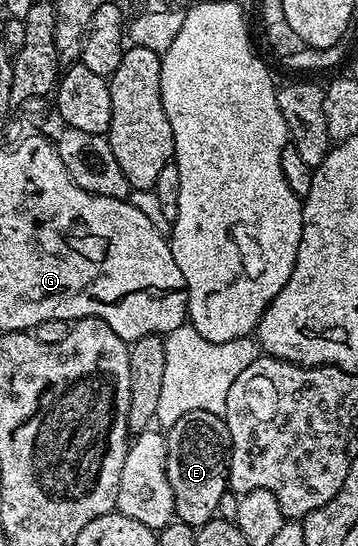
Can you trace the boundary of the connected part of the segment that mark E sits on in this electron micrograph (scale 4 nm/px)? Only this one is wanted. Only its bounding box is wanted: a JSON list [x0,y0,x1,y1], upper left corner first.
[165,412,231,530]

